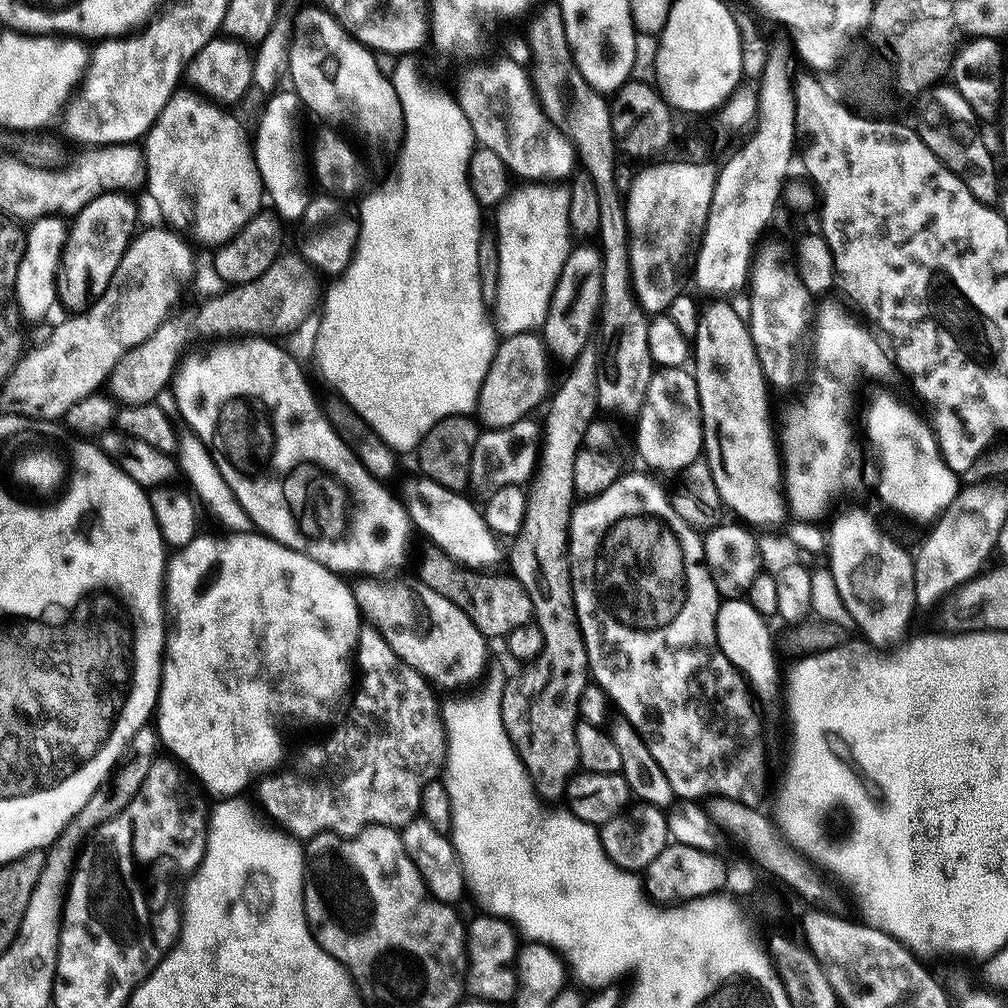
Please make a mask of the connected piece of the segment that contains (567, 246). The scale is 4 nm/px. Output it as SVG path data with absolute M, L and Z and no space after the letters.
M528 182L517 190L509 191L500 201L496 212L496 249L498 250L498 290L494 301L494 327L501 337L536 332L543 329L544 319L558 282L562 266L574 247L574 236L568 226L570 194L568 188L556 182Z

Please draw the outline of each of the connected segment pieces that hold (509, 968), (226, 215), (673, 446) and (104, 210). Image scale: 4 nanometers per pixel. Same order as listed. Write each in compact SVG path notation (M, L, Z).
M479 914L466 924L466 988L477 1001L491 1001L499 1006L516 994L516 969L514 961L518 951L518 933L507 919L491 914Z
M177 90L166 102L158 118L142 140L146 189L152 195L156 208L169 220L173 229L181 230L189 224L192 232L204 244L219 246L234 238L261 211L265 203L264 183L256 165L253 141L244 133L237 117L219 103L209 102L195 91Z
M657 367L650 378L650 386L646 386L644 404L638 413L640 421L636 424L636 448L640 456L652 468L660 472L679 474L690 462L701 459L704 451L704 419L700 413L698 386L691 371L683 368Z
M123 191L104 192L92 199L81 212L75 213L68 230L68 241L60 259L60 270L56 273L56 298L65 304L69 313L75 314L89 308L110 286L122 254L126 254L132 237L138 231L136 225L136 204L131 195Z

